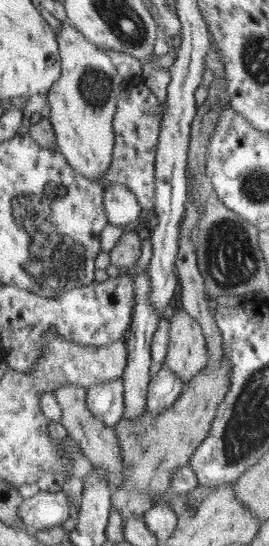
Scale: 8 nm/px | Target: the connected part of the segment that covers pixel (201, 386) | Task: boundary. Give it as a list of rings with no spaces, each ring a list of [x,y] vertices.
[[[224,353],[222,360],[218,362],[211,361],[198,375],[186,383],[178,400],[171,407],[168,407],[164,413],[160,413],[158,417],[152,417],[146,410],[143,419],[139,421],[120,418],[120,421],[115,424],[114,427],[118,442],[120,442],[120,454],[123,463],[123,482],[113,491],[111,506],[114,506],[114,509],[118,510],[123,520],[128,520],[128,518],[142,518],[152,508],[150,495],[170,491],[170,481],[174,470],[188,464],[193,451],[208,436],[213,419],[217,413],[218,405],[220,405],[226,393],[228,393],[230,371],[232,371],[232,366],[230,366],[230,360],[228,360],[228,357],[225,357]]]

